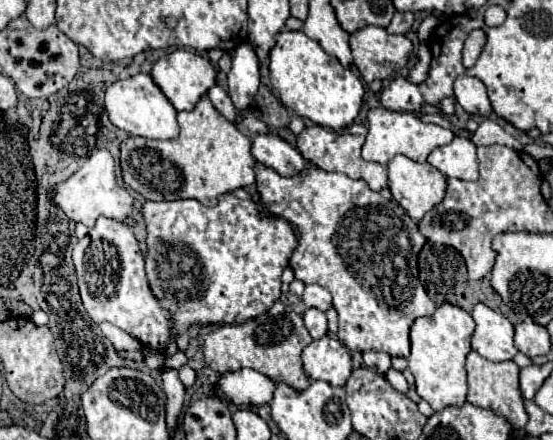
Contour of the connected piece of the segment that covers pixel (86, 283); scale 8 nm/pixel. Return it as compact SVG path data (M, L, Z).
M138 194L134 195L134 199L133 218L140 221L137 226L131 227L134 233L130 231L128 225L116 219L100 217L96 225L90 229L90 233L76 243L72 259L76 263L82 303L90 319L94 323L110 321L112 325L134 335L140 343L162 351L170 339L170 313L160 307L158 299L154 297L146 281L144 255L142 255L142 251L147 251L146 223L141 207L147 200Z

